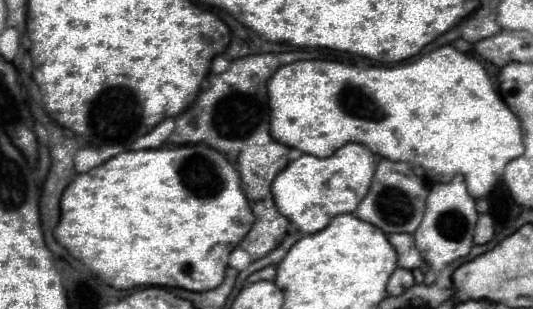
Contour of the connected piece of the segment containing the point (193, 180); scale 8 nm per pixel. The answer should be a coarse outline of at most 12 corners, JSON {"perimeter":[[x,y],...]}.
{"perimeter":[[206,144],[124,151],[56,240],[116,290],[224,281],[254,222]]}

